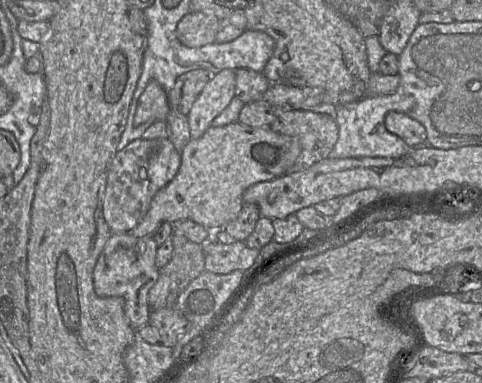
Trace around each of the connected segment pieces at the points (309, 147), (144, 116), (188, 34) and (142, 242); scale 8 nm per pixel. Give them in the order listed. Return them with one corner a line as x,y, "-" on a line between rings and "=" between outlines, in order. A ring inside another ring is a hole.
273,106
275,120
269,126
274,132
296,138
301,146
301,152
294,164
286,173
300,172
308,169
313,164
327,159
336,144
339,136
339,128
335,119
327,114
316,113
309,110
283,110
279,106
=
150,80
138,99
134,125
165,121
169,112
167,92
156,80
=
189,11
178,22
178,40
190,48
202,47
215,42
220,20
211,12
=
112,233
93,269
93,286
100,297
120,296
125,300
124,311
133,328
149,323
148,293
159,277
155,265
158,245
153,236
134,237
130,233

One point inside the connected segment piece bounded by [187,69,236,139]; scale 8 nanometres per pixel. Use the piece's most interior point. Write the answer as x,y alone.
216,95

